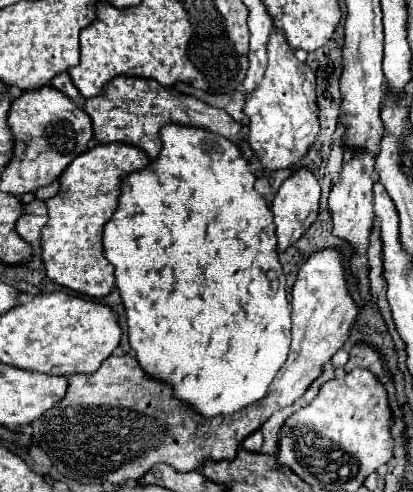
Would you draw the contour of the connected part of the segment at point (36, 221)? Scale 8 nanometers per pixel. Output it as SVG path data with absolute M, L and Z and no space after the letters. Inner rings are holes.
M23 214L17 220L17 232L25 238L25 242L37 246L39 244L39 236L41 236L41 228L45 226L47 216L31 216L31 214Z

